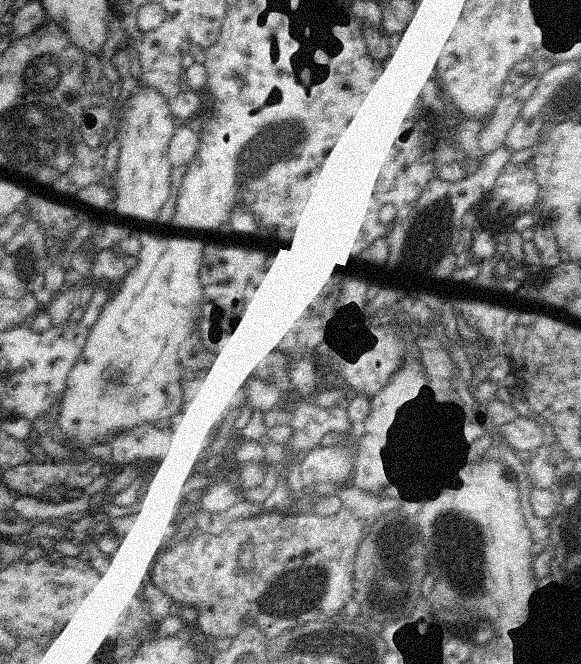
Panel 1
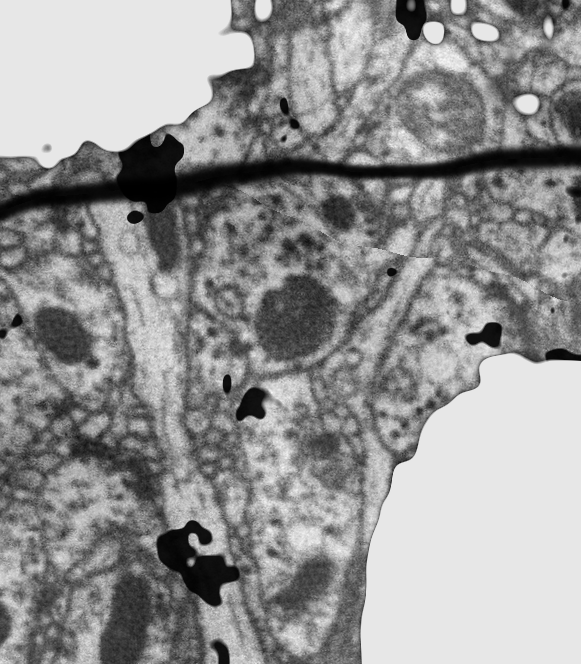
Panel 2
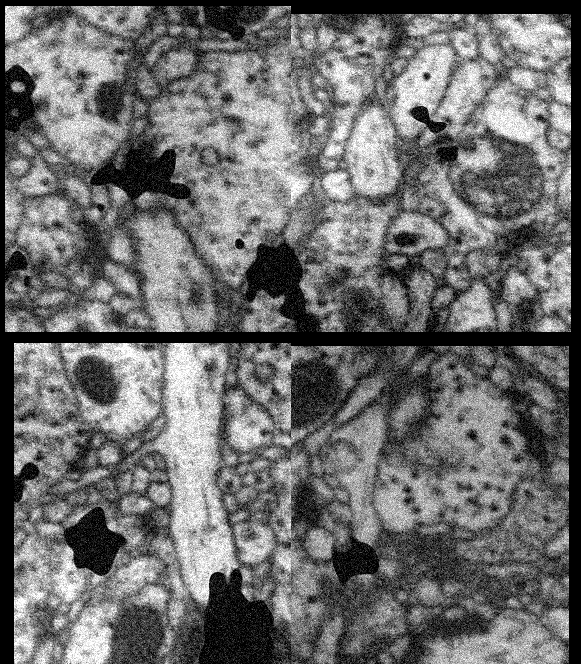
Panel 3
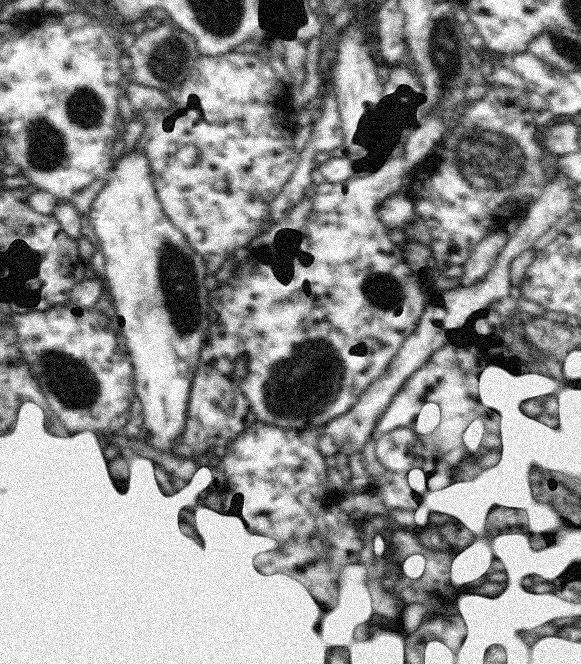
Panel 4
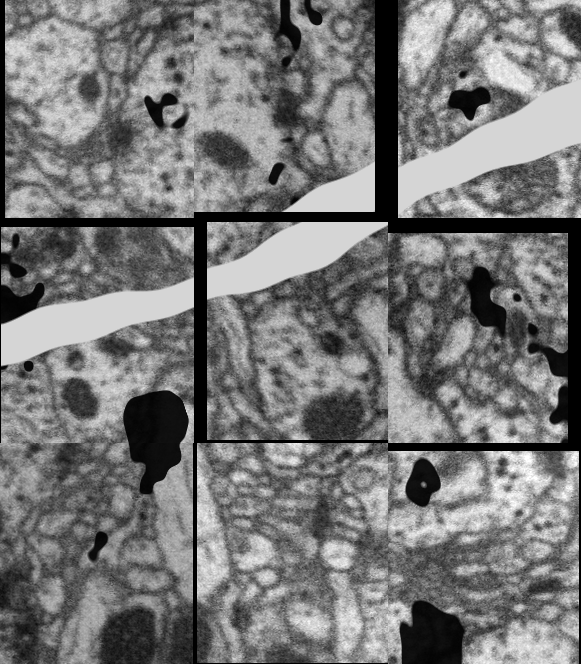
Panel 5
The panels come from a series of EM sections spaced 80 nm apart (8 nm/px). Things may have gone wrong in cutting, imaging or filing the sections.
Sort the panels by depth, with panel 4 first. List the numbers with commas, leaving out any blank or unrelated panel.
4, 2, 3, 5, 1

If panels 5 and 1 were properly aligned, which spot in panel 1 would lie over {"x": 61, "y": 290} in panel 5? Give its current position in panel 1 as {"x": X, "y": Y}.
{"x": 483, "y": 272}

